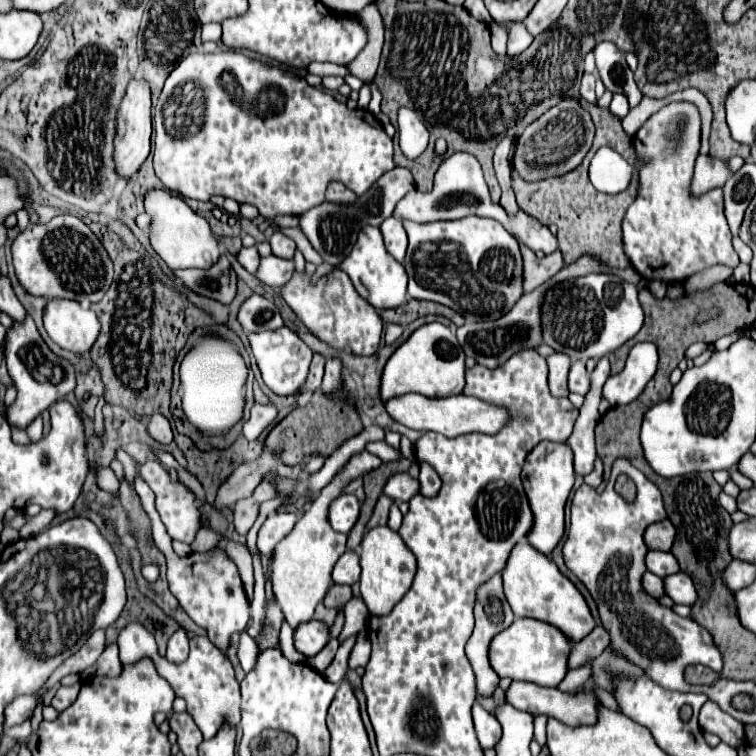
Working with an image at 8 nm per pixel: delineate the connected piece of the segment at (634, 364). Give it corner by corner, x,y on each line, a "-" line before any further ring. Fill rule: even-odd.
637,343
631,349
625,369
611,375
603,385
603,397
611,405
629,405
635,401
657,369
657,349
653,343

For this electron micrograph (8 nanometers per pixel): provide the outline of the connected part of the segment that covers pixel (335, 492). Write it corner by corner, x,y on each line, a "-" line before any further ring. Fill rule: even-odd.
367,451
355,453
345,463
345,467
333,477
333,481
327,487
323,487
319,497
303,513
303,517
293,527
293,531
281,543
275,545
275,549
271,553
271,585
273,585
273,595
277,599
277,605
281,607
285,621
291,627
297,627
299,623
313,619
313,611
315,611
317,603
323,601
327,589
333,585
333,581
331,581
333,565
345,553
347,535
331,529
331,525
327,521
329,503
343,493
347,483
351,483
353,479
357,479
359,475
363,475
371,469
377,469
381,463
383,461
377,455
371,455

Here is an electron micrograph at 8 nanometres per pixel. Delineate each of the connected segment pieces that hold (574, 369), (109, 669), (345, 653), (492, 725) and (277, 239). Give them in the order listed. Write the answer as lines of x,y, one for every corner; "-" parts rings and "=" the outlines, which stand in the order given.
575,361
569,371
569,391
587,395
589,393
589,373
585,371
585,361
=
109,645
109,647
101,653
101,657
97,659
93,671
85,671
85,673
81,675
81,679
89,677
89,673
93,673
93,675
105,675
105,677
115,677
117,673
121,673
121,667
123,667
123,665
121,665
121,661
119,661
119,649
117,649
117,645
=
357,635
347,637
347,639
341,643
341,647
339,647
335,659
333,659
333,663
327,667
325,677
327,677
331,683
341,683
341,681
345,679
347,659
349,659
349,653
351,653
351,649
353,649
353,645
355,645
355,639
357,639
=
479,703
473,705
471,713
473,713
473,725
475,725
475,733
481,747
493,747
501,739
499,721
489,711
485,711
=
275,231
273,237
269,239
269,243
271,243
271,251
273,251
273,255
283,257
283,259
293,259
293,253
295,253
297,247
295,247
295,243
293,243
289,237
285,237
283,233

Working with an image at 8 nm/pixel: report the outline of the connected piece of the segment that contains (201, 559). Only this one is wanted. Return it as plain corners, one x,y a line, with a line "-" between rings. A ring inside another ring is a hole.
139,475
135,479
135,491
141,499
141,505
143,505
145,513
151,519
153,541
167,557
167,579
169,579
171,593
179,599
185,613
199,627
205,627
207,637
211,639
211,643
215,643
215,647
225,653
229,649
229,641
231,641
233,633
241,633
251,619
249,599
245,595
237,565
229,559
229,555
225,555
223,547
213,547
211,551
205,551
205,553
191,553
185,559
175,555
173,549
171,549
171,537
167,535
165,525
161,523
159,513
155,509
155,495
149,489
149,485
139,479

